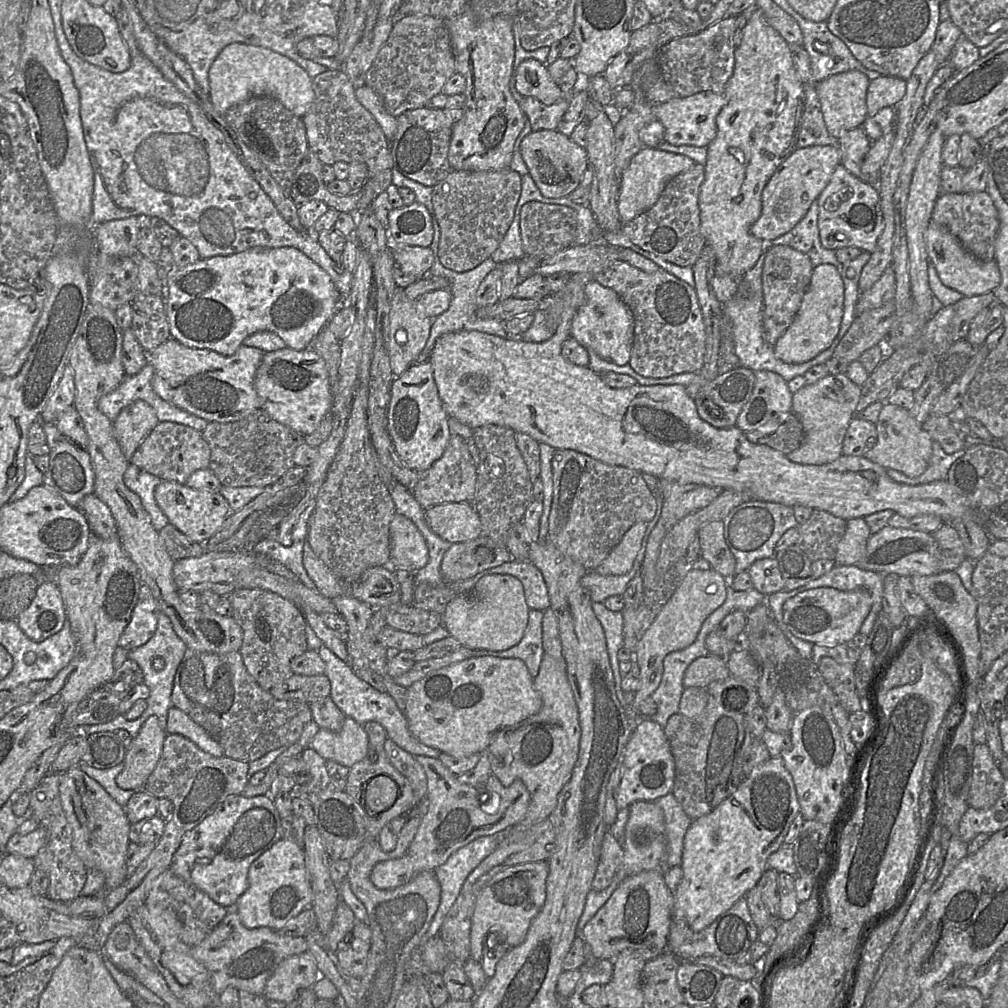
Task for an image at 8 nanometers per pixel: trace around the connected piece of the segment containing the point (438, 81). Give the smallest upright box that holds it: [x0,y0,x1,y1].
[365,14,455,117]

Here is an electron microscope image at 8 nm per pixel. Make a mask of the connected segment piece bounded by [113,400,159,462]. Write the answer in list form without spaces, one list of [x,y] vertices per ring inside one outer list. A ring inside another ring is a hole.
[[[137,400],[122,409],[113,423],[113,429],[115,438],[129,462],[158,423],[155,410],[143,400]]]

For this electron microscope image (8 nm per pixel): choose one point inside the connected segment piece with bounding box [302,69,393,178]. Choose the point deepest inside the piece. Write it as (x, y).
(338, 128)

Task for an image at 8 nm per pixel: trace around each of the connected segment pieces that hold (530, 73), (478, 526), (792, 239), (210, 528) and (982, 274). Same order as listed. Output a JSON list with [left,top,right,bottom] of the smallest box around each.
[[514,59,569,105],[425,502,483,544],[762,199,843,272],[154,480,231,543],[925,222,1001,297]]

